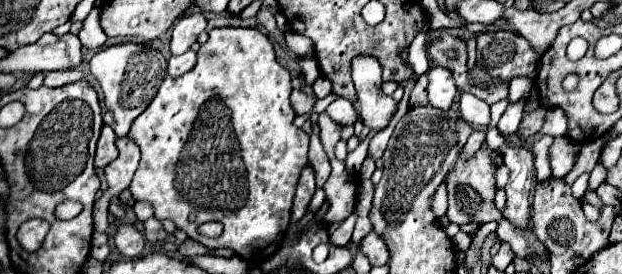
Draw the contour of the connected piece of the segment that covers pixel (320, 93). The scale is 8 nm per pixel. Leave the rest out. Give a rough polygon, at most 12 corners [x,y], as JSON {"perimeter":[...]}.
{"perimeter":[[326,76],[312,84],[317,98],[324,98],[332,92],[332,82]]}

